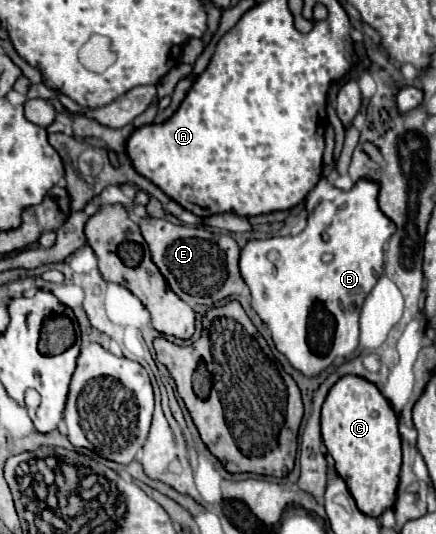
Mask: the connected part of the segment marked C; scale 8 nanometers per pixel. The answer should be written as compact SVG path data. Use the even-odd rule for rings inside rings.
M344 375L332 385L322 405L322 439L362 513L378 517L394 505L402 465L398 417L374 383L358 375Z

